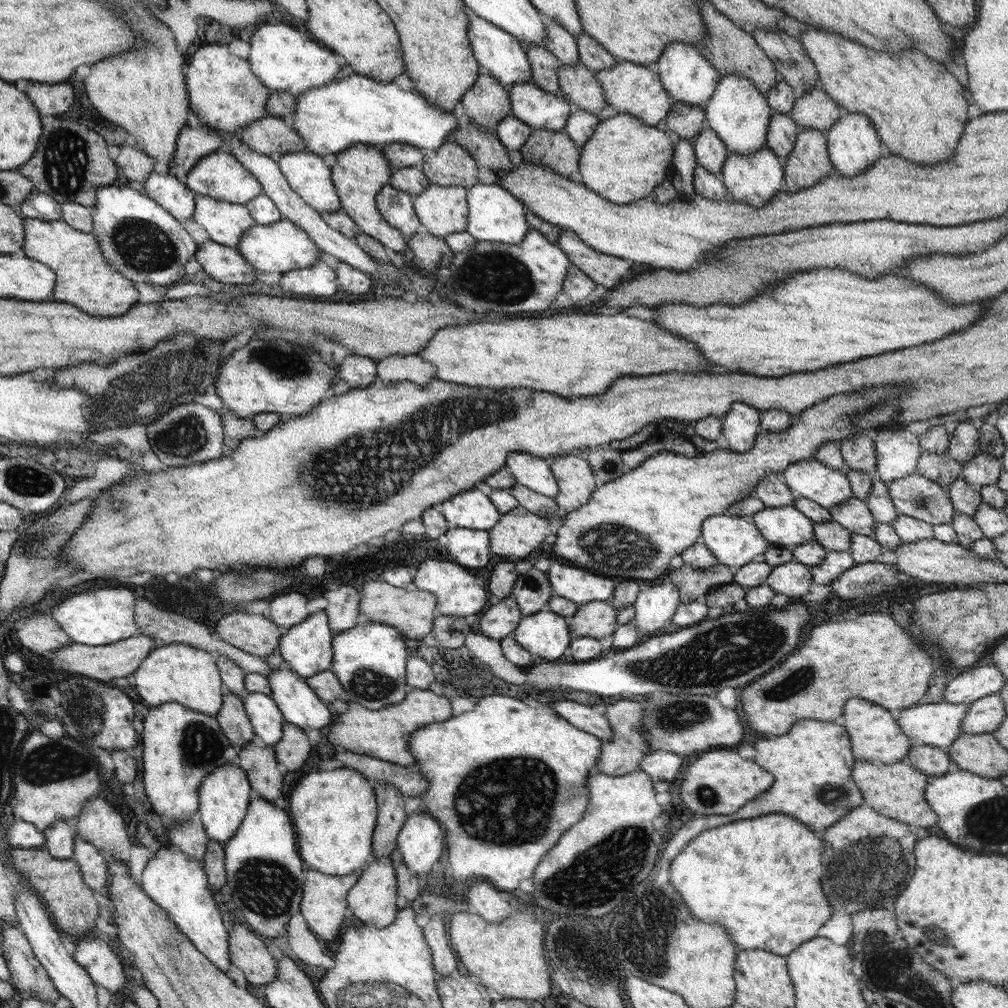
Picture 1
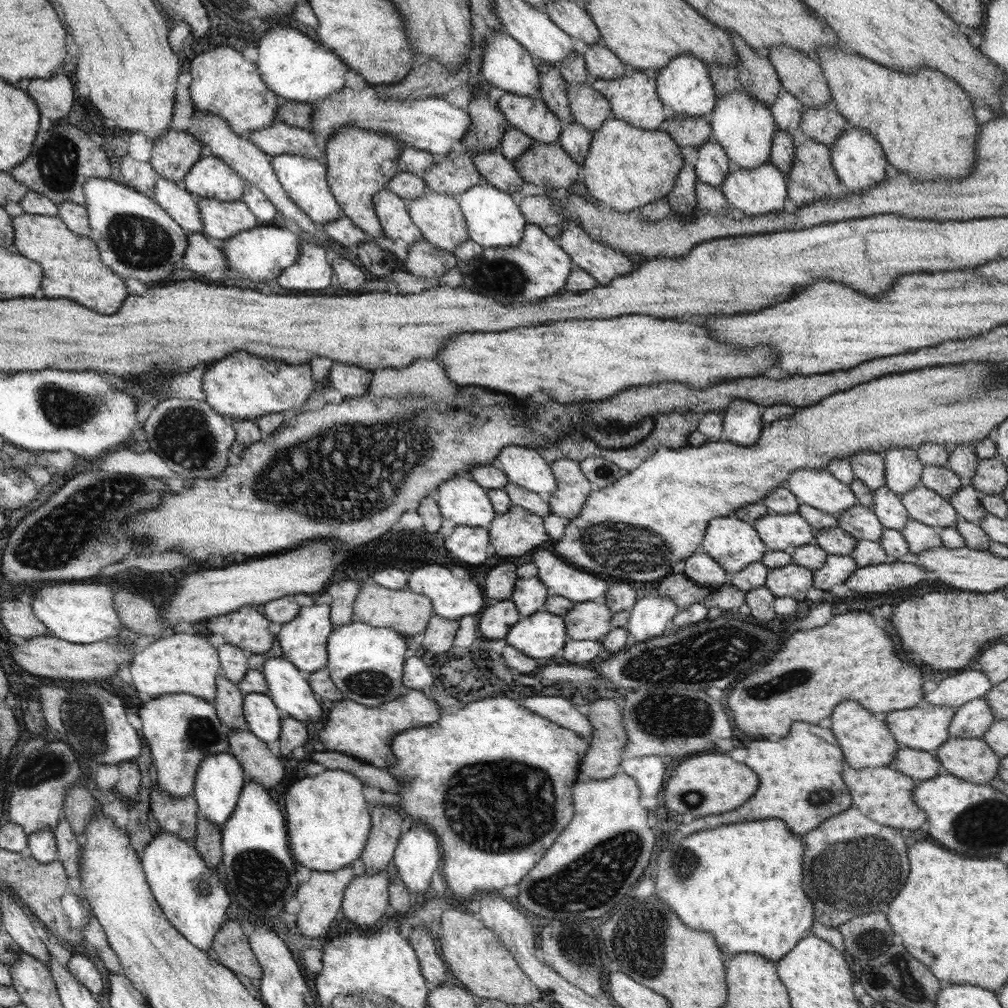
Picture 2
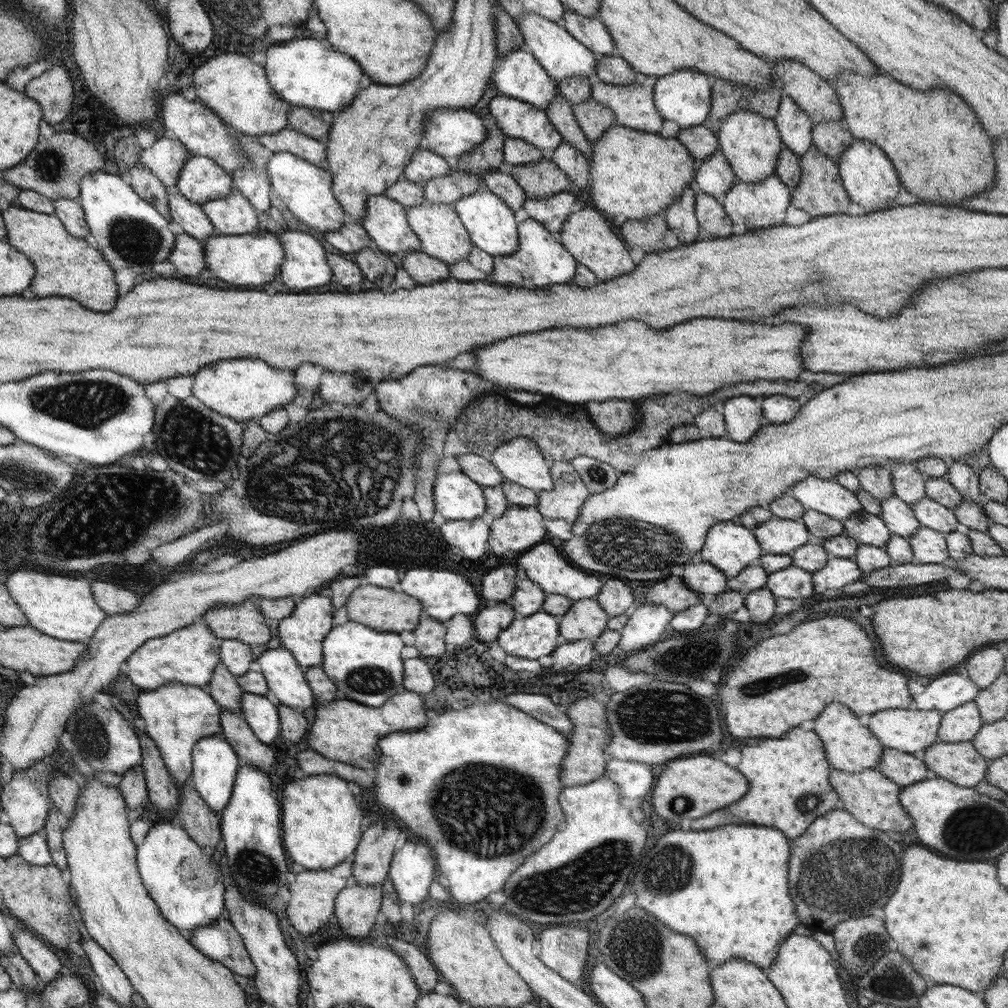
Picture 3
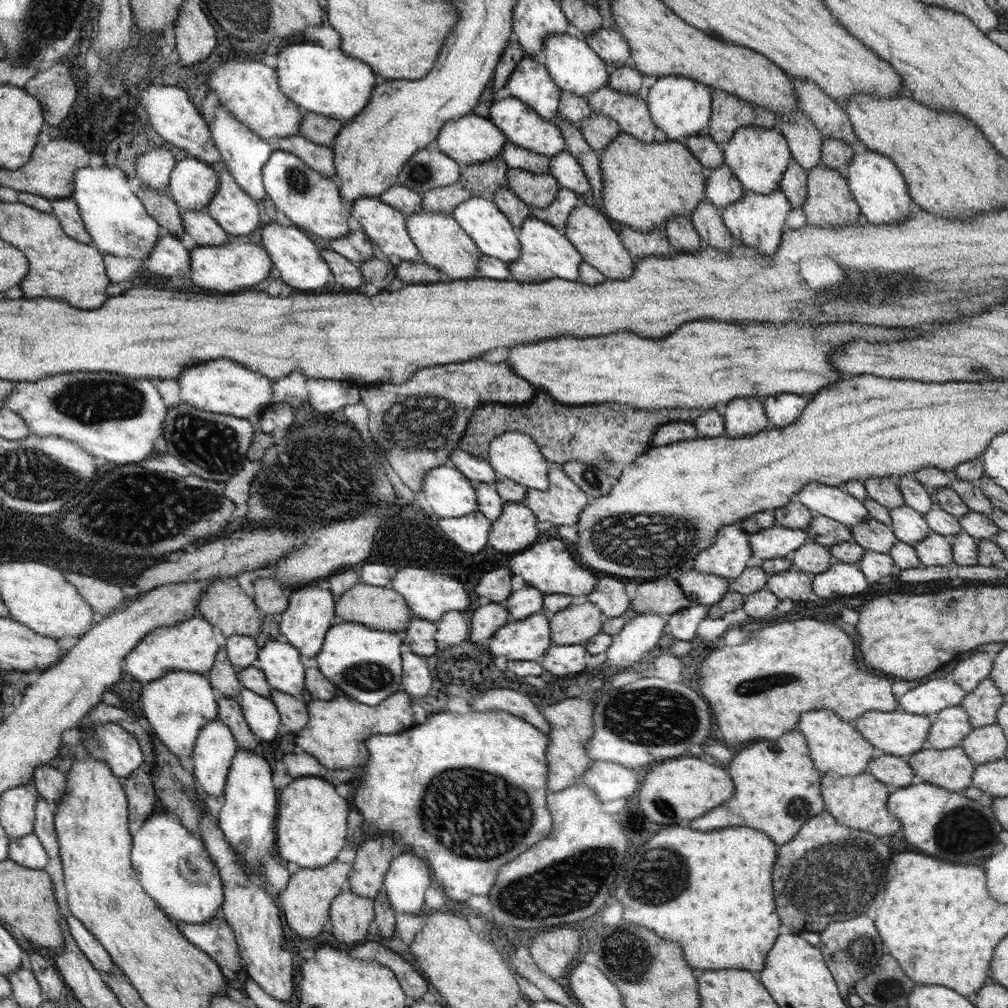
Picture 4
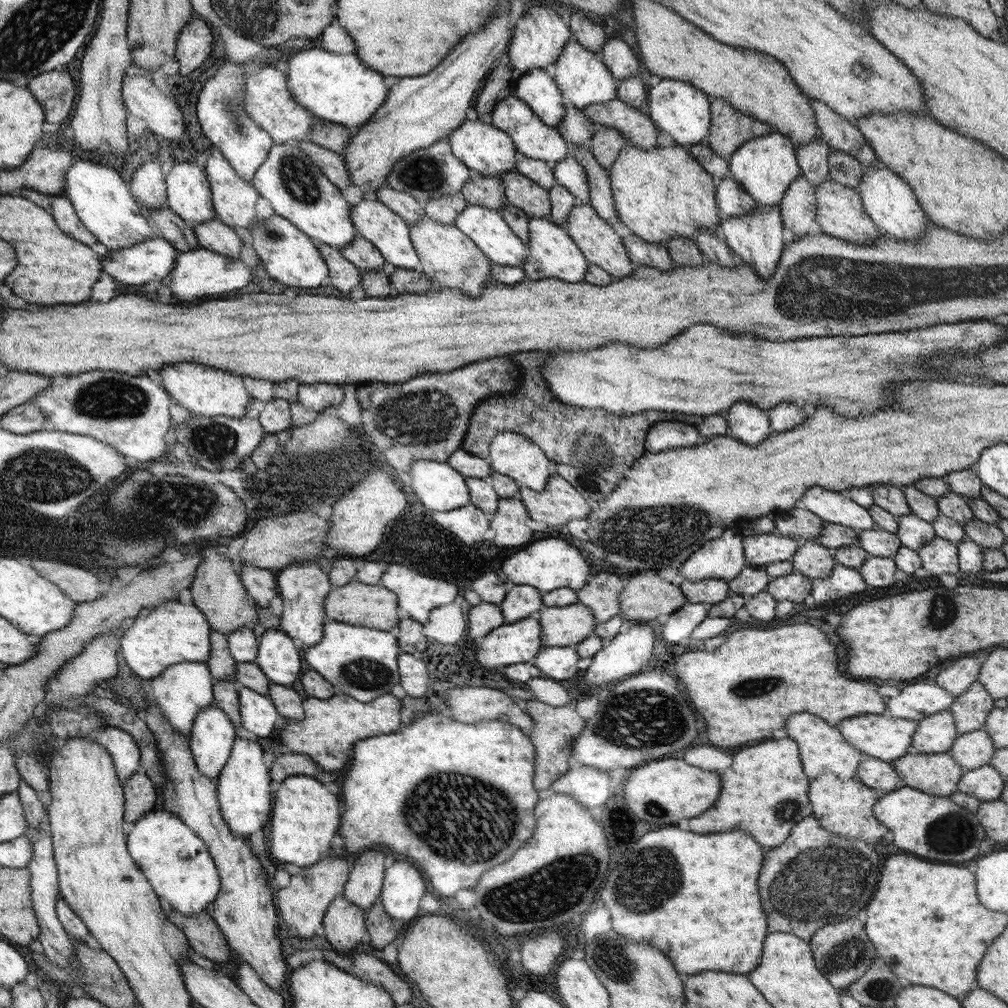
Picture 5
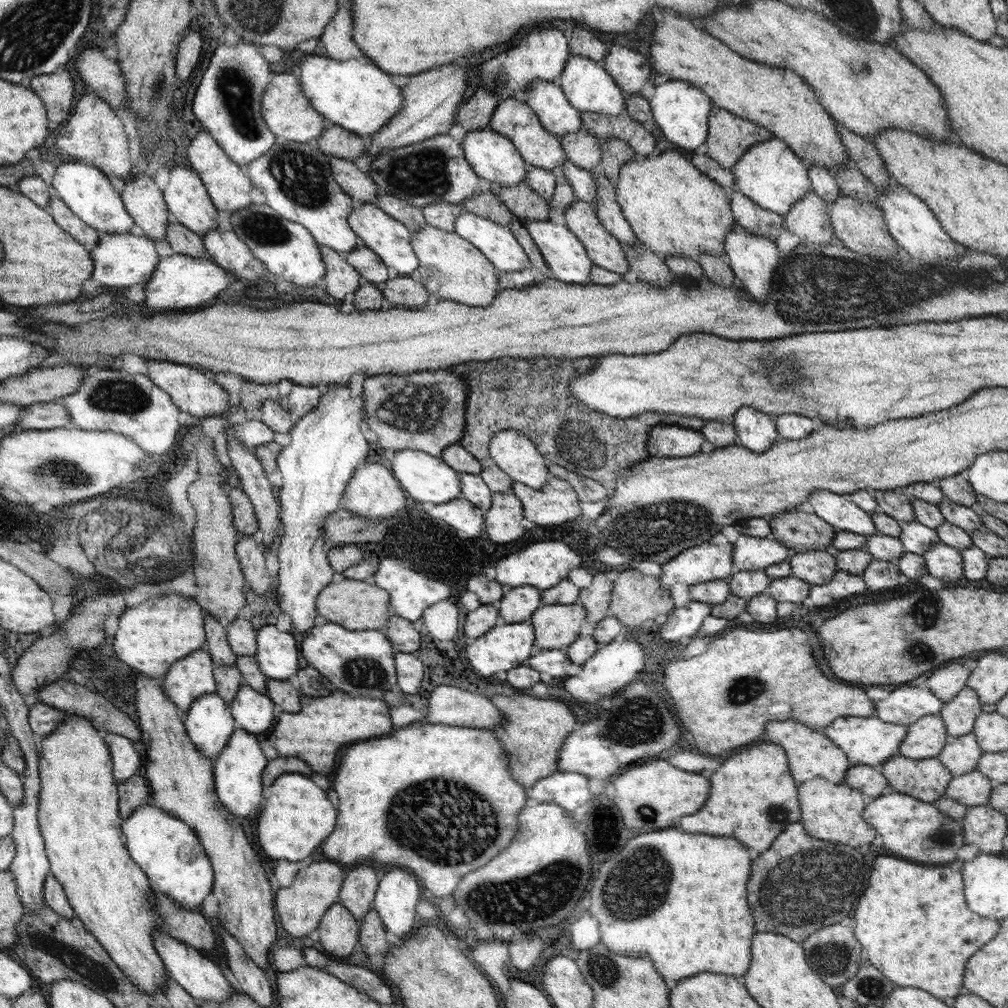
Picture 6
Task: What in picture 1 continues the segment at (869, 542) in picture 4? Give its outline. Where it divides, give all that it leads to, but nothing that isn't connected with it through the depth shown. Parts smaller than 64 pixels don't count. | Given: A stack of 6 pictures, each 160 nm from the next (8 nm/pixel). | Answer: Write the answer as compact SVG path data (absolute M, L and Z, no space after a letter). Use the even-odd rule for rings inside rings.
M853 496L844 502L829 508L832 521L841 524L851 533L874 537L874 525L877 523L865 500Z

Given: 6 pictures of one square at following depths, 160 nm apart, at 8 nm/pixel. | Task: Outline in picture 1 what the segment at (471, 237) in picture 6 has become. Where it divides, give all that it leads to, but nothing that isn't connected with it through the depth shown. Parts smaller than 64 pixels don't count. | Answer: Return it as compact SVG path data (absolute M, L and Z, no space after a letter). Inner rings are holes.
M475 184L467 187L468 193L468 227L467 231L477 241L502 242L504 244L520 244L532 228L528 221L528 208L518 197L500 184Z

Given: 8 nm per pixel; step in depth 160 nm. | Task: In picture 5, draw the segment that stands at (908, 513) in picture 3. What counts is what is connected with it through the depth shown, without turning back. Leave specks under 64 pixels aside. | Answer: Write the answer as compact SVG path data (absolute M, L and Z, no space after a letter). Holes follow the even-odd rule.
M912 512L908 516L900 516L898 524L896 534L901 540L901 546L910 550L918 550L937 537L932 523L918 518Z

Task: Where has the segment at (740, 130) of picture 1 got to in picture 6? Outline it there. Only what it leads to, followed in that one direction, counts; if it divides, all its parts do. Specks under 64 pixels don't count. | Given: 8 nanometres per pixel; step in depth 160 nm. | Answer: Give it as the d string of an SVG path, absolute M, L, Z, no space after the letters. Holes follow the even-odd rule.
M775 137L751 147L731 172L735 179L732 191L742 193L762 209L778 215L788 215L792 205L804 199L813 189L812 180L809 179L809 167L786 142Z

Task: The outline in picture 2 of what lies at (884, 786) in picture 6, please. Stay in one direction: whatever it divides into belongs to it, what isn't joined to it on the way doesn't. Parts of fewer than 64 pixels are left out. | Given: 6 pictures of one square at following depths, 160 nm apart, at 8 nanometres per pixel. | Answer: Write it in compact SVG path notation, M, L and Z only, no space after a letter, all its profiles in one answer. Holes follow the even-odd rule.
M900 747L894 754L894 760L890 762L889 767L909 776L914 781L914 786L920 786L923 780L934 778L944 772L934 752L928 753L905 747Z

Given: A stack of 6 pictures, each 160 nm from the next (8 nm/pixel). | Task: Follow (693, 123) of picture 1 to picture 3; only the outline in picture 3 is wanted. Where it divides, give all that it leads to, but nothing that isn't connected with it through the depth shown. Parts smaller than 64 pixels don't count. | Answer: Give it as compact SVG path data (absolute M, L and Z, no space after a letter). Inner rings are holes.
M702 124L698 127L680 129L676 138L694 158L702 161L710 159L719 150L716 133Z

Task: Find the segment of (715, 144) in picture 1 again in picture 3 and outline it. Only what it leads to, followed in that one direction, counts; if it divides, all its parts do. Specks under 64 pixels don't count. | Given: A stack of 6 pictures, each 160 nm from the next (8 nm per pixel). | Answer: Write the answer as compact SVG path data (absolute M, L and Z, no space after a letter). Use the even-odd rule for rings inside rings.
M718 150L710 159L702 162L695 181L700 192L720 200L737 184L738 178L724 154Z

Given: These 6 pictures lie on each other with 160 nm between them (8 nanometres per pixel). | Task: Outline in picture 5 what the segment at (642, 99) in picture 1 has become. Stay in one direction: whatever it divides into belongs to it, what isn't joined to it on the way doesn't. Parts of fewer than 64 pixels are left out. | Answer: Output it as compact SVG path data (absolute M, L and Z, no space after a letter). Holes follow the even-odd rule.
M616 98L606 104L590 104L583 108L583 113L602 127L618 130L628 138L629 144L640 149L651 150L658 142L658 128L654 126L654 121L642 111L630 108L623 100Z

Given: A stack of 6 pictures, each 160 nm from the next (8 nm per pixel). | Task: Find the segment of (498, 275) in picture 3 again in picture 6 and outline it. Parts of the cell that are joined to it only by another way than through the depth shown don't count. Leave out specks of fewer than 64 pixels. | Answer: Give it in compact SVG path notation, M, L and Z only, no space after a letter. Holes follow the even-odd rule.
M552 218L549 220L538 220L525 222L530 236L537 243L541 255L545 258L546 264L552 270L552 279L568 284L584 285L588 282L610 286L622 281L623 276L614 272L609 272L604 268L594 266L592 258L588 255L588 250L582 241L566 225L559 225Z

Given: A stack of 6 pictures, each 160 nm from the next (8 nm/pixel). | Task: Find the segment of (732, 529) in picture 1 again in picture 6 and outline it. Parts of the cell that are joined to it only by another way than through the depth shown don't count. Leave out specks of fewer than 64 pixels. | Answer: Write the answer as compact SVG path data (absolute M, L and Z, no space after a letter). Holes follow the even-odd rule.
M722 534L705 543L686 549L676 558L665 562L659 580L670 589L674 583L687 585L724 580L734 573L734 545Z

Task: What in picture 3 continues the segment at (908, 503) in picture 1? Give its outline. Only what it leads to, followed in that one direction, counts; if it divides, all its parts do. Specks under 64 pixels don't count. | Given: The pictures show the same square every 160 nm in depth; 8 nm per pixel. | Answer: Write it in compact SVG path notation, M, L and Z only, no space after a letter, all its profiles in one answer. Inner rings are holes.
M926 497L911 506L922 527L943 533L956 531L958 521L954 511L943 504Z

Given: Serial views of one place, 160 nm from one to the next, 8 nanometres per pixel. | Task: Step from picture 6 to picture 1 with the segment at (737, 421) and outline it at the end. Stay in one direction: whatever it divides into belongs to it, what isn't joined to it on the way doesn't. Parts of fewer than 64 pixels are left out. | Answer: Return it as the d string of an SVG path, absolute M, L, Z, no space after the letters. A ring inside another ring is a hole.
M734 404L721 420L722 430L729 440L728 448L736 452L749 451L762 431L759 410L748 404Z

